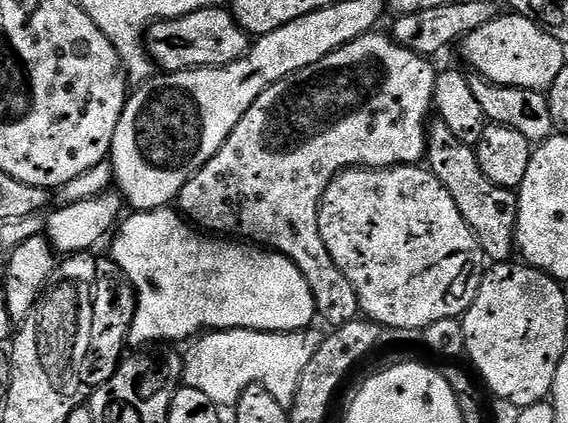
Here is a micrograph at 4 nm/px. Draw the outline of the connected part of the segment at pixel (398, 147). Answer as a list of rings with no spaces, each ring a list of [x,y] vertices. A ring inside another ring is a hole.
[[[380,33],[364,34],[358,40],[330,52],[330,56],[318,60],[318,64],[314,64],[310,68],[302,68],[297,74],[286,76],[282,80],[278,80],[278,84],[266,88],[266,92],[262,92],[262,96],[258,96],[258,100],[254,100],[254,104],[250,104],[246,116],[242,116],[242,120],[238,120],[238,124],[234,128],[234,132],[230,132],[226,144],[222,144],[220,151],[188,181],[186,188],[182,188],[178,199],[179,213],[189,223],[199,227],[201,231],[211,232],[216,236],[231,236],[236,240],[247,240],[261,248],[274,250],[291,260],[302,272],[302,276],[306,276],[306,284],[310,284],[310,292],[314,292],[317,315],[321,319],[325,318],[330,324],[329,327],[332,328],[357,321],[361,308],[350,280],[346,280],[346,276],[342,276],[338,264],[334,264],[330,252],[326,252],[326,244],[322,244],[322,232],[318,232],[318,208],[326,188],[341,170],[353,168],[387,170],[389,166],[411,166],[419,163],[425,157],[428,149],[428,125],[430,115],[434,110],[432,97],[438,73],[437,67],[432,67],[428,63],[431,61],[425,55],[410,52],[410,48],[402,48],[402,44],[398,44],[387,33]]]

